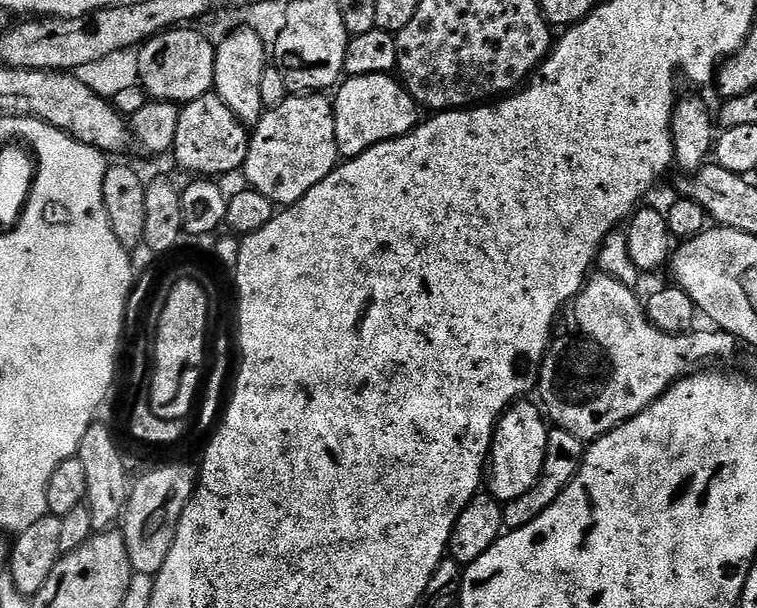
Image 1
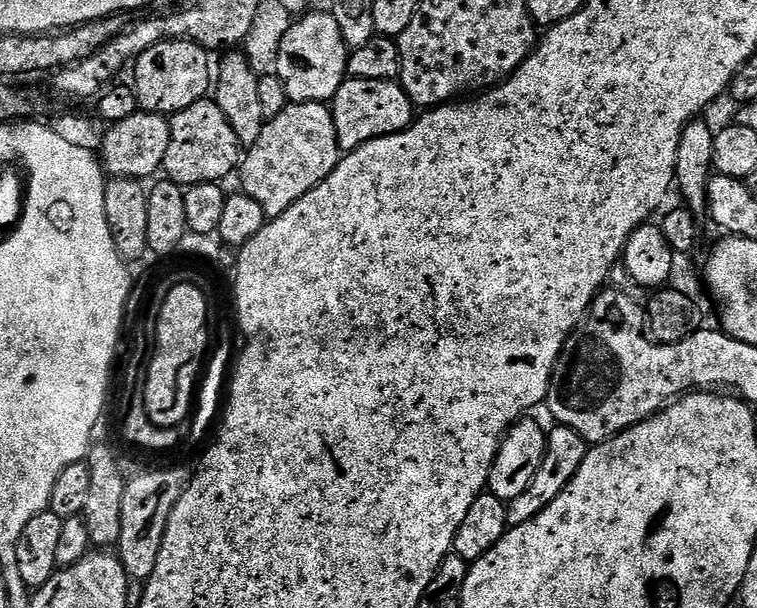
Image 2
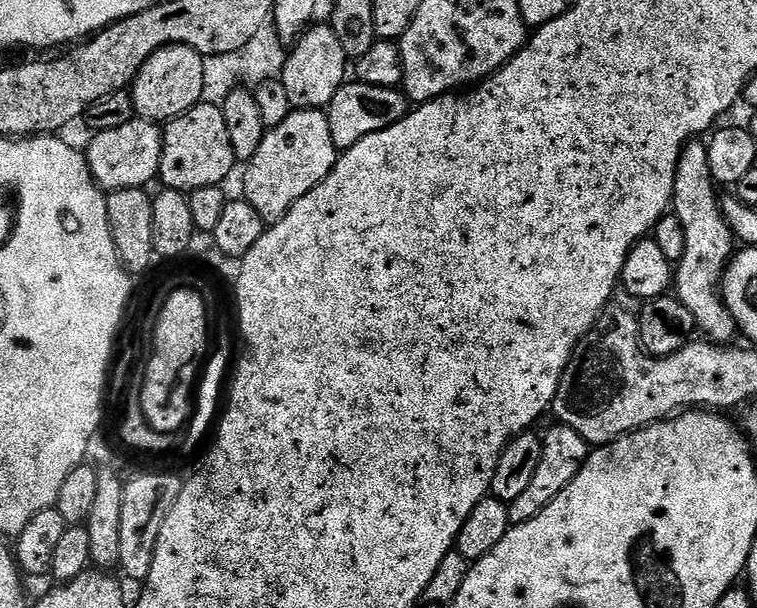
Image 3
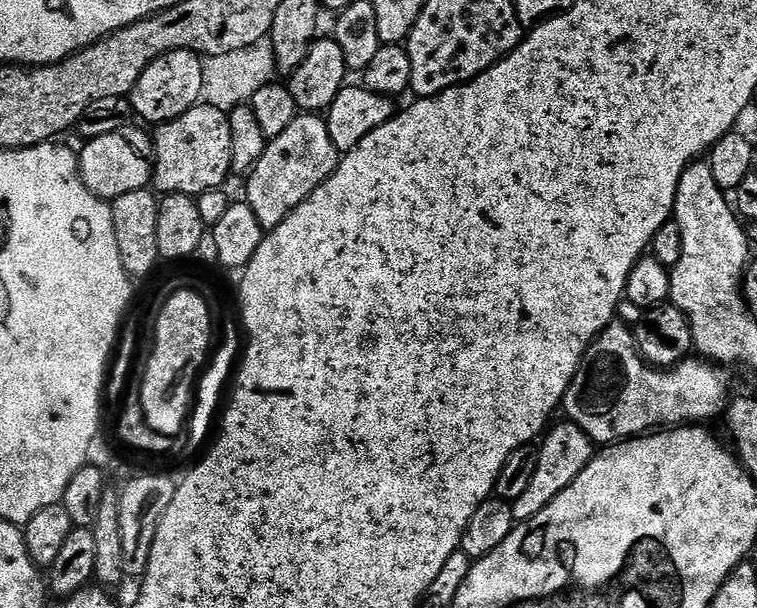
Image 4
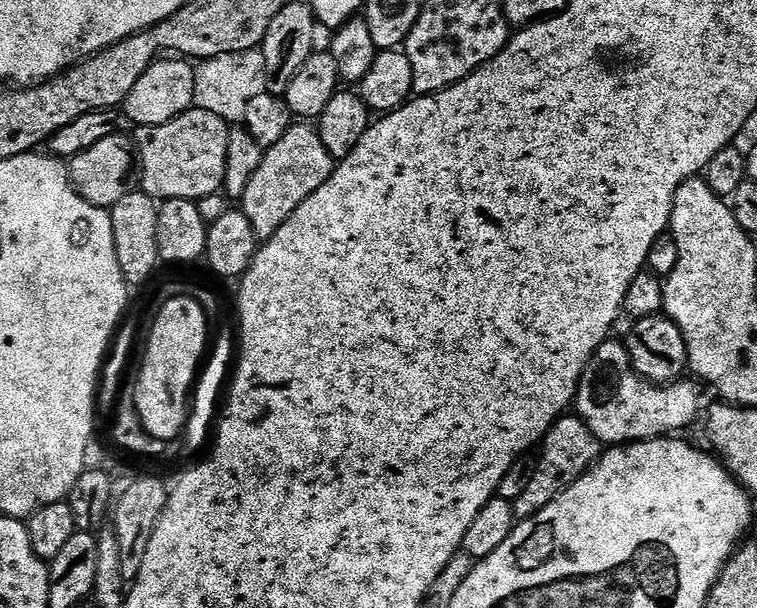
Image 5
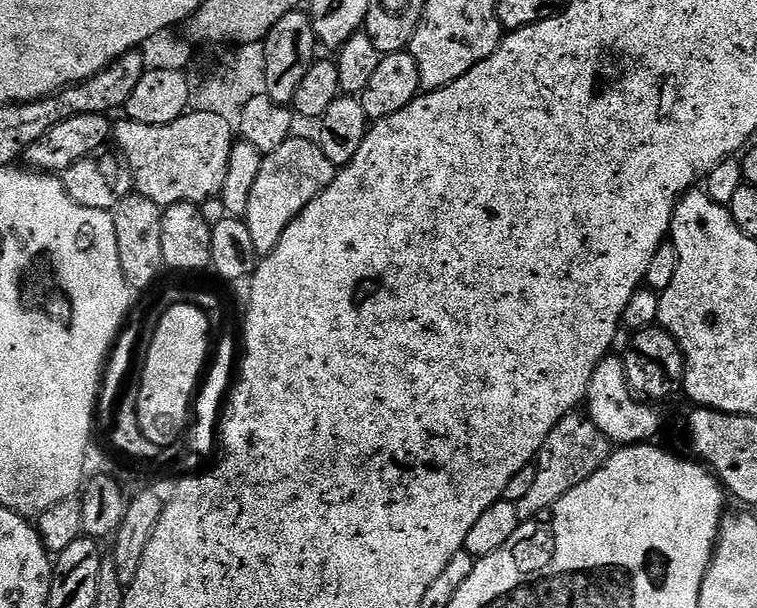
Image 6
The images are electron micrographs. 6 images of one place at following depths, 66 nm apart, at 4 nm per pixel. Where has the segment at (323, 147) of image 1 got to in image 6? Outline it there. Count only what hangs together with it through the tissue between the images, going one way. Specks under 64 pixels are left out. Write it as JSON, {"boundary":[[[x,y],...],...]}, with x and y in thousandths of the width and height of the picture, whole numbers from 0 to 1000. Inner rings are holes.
{"boundary":[[[395,220],[373,234],[367,247],[350,255],[346,280],[341,280],[341,294],[336,298],[336,313],[330,313],[330,339],[325,339],[321,357],[325,372],[330,372],[339,423],[357,419],[362,405],[367,405],[367,391],[373,391],[378,372],[383,372],[403,339],[416,322],[423,322],[436,299],[441,299],[445,281],[445,271],[431,260],[416,229],[400,230]]]}

